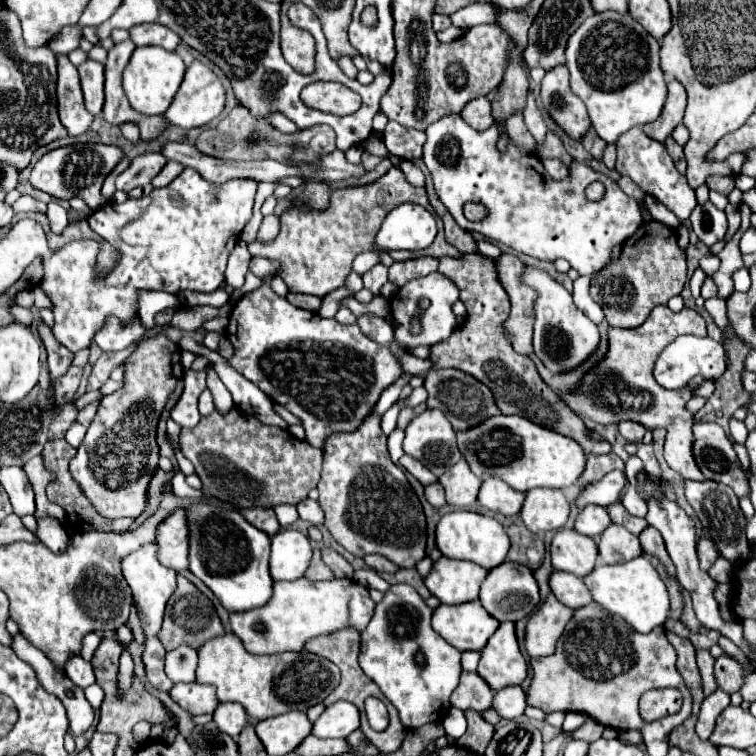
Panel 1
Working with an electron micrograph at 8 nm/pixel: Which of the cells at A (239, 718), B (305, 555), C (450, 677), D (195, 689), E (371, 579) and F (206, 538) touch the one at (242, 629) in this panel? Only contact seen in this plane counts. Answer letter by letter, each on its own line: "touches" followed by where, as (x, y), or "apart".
A: apart
B: touches (289, 580)
C: touches (370, 619)
D: apart
E: touches (360, 583)
F: touches (257, 607)

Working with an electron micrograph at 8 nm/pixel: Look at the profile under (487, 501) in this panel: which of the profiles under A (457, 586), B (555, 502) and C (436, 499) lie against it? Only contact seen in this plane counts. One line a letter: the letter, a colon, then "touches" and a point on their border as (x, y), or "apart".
A: apart
B: touches (522, 503)
C: apart

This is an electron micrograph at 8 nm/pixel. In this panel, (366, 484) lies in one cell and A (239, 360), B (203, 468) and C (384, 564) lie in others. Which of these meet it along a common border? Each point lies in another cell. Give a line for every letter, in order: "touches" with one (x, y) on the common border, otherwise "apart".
A: touches (344, 432)
B: touches (321, 468)
C: touches (384, 556)

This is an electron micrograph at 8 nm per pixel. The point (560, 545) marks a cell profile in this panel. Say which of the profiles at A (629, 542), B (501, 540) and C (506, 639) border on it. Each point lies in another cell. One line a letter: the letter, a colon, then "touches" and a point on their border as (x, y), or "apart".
A: touches (598, 550)
B: apart
C: apart

